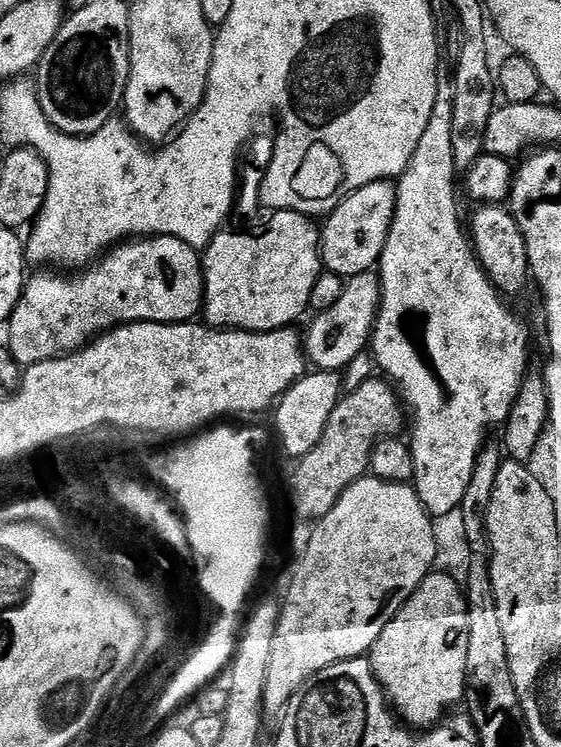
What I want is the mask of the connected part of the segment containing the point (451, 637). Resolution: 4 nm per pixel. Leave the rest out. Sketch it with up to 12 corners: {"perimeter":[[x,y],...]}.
{"perimeter":[[433,570],[378,634],[397,717],[431,730],[468,685],[461,581]]}

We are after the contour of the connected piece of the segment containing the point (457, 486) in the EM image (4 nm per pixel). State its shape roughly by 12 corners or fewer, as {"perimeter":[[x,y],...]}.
{"perimeter":[[453,69],[396,184],[377,369],[414,487],[461,507],[532,332],[456,209]]}

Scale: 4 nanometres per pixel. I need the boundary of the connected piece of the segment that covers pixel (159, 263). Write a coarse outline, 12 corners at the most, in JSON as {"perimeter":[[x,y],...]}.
{"perimeter":[[121,242],[79,274],[27,277],[6,325],[25,366],[122,324],[186,324],[201,253]]}

